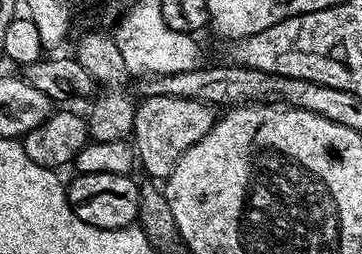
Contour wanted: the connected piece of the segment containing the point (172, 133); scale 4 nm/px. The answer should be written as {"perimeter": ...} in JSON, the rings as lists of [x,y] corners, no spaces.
{"perimeter":[[[147,96],[134,110],[134,131],[132,143],[137,163],[155,181],[165,181],[174,169],[174,163],[214,125],[216,116],[211,105],[188,98]]]}

